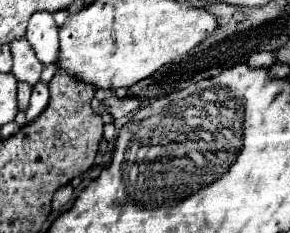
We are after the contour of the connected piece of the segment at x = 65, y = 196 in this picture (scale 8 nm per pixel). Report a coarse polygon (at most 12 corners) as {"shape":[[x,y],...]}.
{"shape":[[73,186],[59,188],[53,196],[53,210],[71,200]]}

